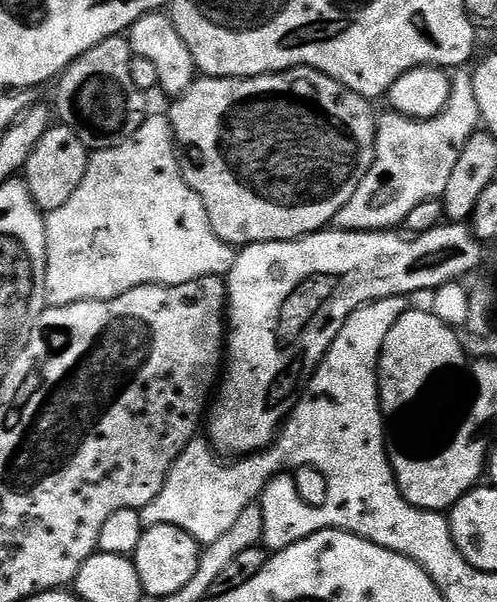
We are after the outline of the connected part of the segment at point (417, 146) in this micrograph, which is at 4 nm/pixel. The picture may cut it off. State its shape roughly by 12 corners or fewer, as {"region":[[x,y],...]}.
{"region":[[473,70],[428,120],[377,118],[374,161],[333,226],[389,230],[441,198],[481,119]]}

